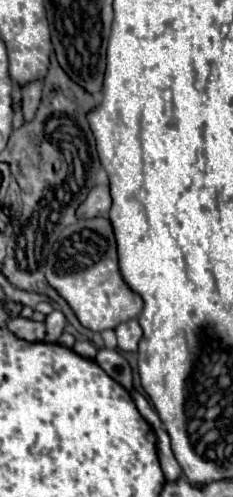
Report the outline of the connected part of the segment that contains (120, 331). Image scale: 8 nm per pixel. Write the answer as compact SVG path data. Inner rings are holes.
M130 319L116 327L116 335L118 335L118 347L122 351L136 351L138 341L142 339L142 327L138 325L138 319Z

